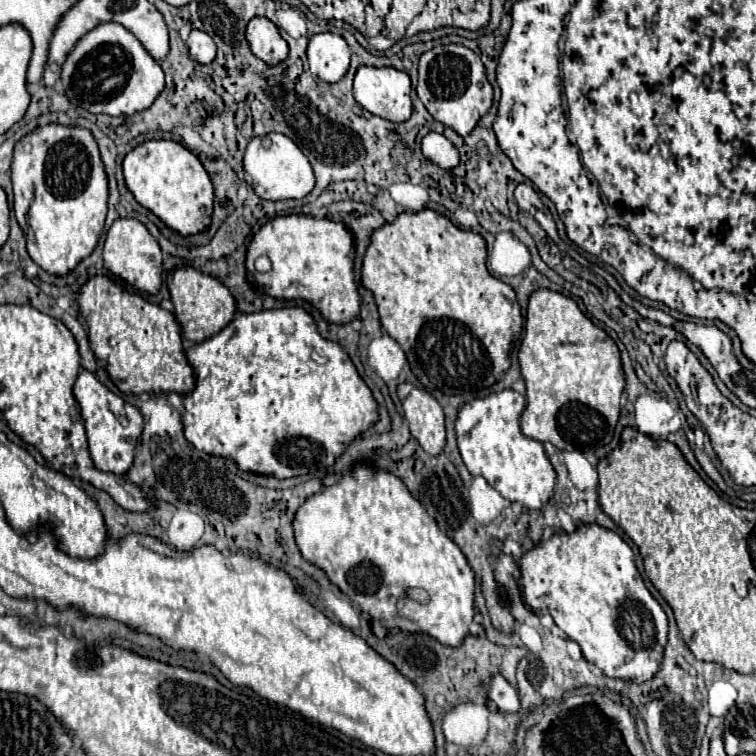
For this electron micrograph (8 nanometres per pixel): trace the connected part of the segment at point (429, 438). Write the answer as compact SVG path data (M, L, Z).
M408 382L398 386L398 396L410 426L410 434L430 456L438 456L446 446L442 406L426 390L414 388Z

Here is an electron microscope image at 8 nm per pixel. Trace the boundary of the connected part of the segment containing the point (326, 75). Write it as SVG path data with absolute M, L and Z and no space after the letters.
M322 32L314 34L308 44L310 72L322 82L338 82L344 78L350 66L350 46L340 34Z

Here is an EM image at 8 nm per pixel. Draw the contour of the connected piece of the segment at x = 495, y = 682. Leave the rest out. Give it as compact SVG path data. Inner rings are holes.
M502 676L492 678L492 684L490 684L490 700L502 712L518 712L520 710L520 698L518 698L516 688L512 688Z

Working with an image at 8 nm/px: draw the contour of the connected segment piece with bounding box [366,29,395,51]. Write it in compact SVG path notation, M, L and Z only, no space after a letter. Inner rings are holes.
M385 29L380 36L374 36L374 38L370 38L370 36L366 36L368 38L368 42L376 48L376 50L379 51L386 51L389 48L392 47L392 45L395 43L389 36L388 36L388 30ZM386 32L386 34L384 34Z

